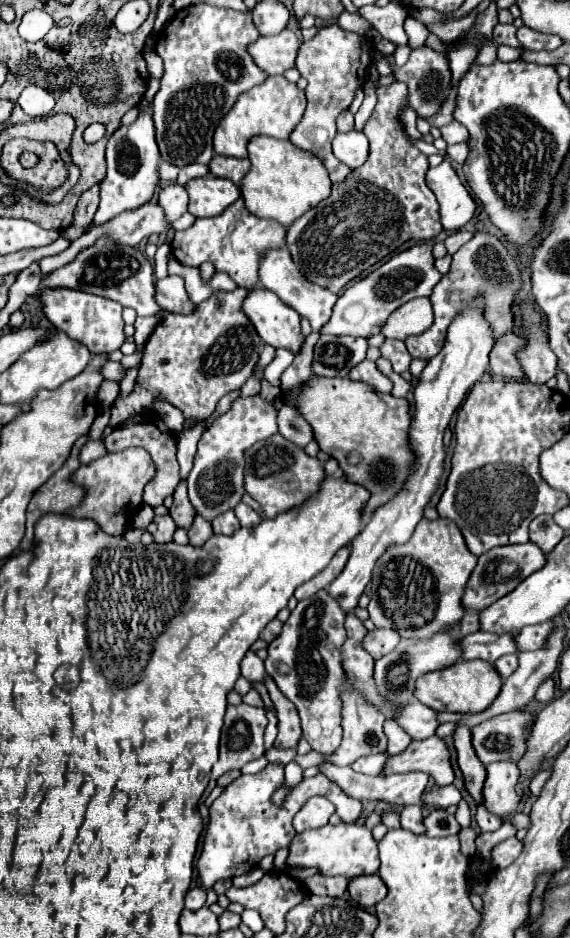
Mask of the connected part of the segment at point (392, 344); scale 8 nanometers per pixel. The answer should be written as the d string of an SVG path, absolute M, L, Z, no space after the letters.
M386 339L384 345L380 347L380 353L382 353L384 359L388 359L388 361L392 363L392 367L394 367L396 373L404 373L404 371L408 371L408 367L410 367L410 359L412 359L412 357L410 357L410 353L408 353L404 341Z

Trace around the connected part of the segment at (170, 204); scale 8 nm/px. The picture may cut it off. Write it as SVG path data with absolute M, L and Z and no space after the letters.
M166 185L160 191L160 207L164 209L168 223L172 223L180 215L184 215L186 207L188 207L188 195L184 193L184 187L182 185Z

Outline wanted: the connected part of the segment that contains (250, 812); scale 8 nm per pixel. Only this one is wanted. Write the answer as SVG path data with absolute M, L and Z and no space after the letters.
M268 765L256 775L242 775L238 779L234 779L228 787L224 787L222 795L212 803L208 827L204 833L202 853L200 853L198 865L196 865L204 887L212 887L214 881L218 881L218 879L232 879L236 875L242 875L242 873L254 869L256 863L264 855L270 855L282 847L288 847L294 837L292 819L304 807L304 803L314 795L320 795L320 797L326 797L328 801L332 801L336 807L336 815L344 823L356 823L360 819L362 803L346 797L344 791L338 785L334 785L332 781L328 781L324 775L302 779L298 783L298 787L288 793L284 805L274 807L270 803L270 797L276 791L276 787L280 787L282 779L284 779L282 767Z

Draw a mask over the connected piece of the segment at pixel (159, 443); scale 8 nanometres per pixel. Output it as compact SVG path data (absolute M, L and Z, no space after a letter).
M142 411L138 415L134 415L132 419L126 419L120 427L116 427L110 435L104 437L104 445L108 451L122 451L126 447L144 447L150 455L152 461L156 463L156 477L152 483L146 485L144 489L144 503L150 507L158 507L164 503L166 495L172 495L176 485L180 483L180 475L178 475L178 461L176 461L176 451L178 451L178 435L170 433L168 427L164 425L164 421L160 421L160 417L156 413L150 411Z

